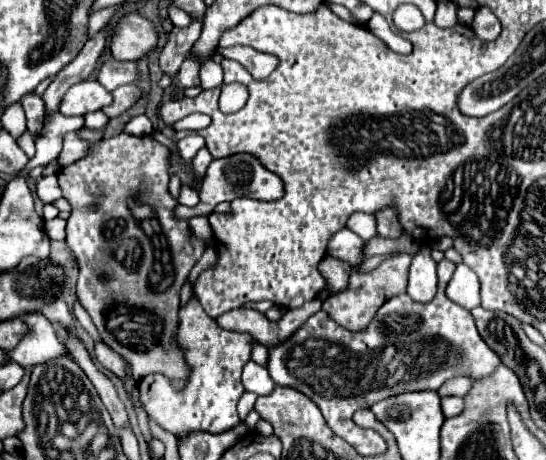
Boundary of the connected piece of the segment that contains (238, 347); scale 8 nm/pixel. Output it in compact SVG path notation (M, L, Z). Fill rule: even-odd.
M193 294L191 300L179 310L179 344L185 348L185 360L191 366L191 376L185 390L177 392L173 384L163 374L149 374L139 380L139 400L145 412L167 432L179 436L187 436L191 432L225 432L237 422L241 422L237 414L237 402L245 392L241 384L241 370L251 360L253 336L247 332L231 332L219 328L219 324L207 316Z

